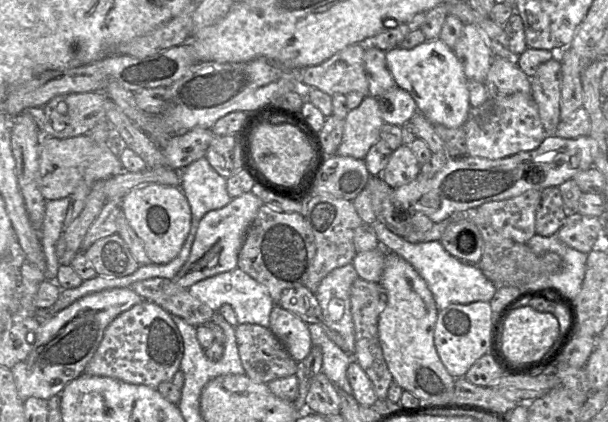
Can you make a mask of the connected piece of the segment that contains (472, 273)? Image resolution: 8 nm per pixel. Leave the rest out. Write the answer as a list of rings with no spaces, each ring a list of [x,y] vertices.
[[[381,222],[369,225],[375,232],[380,246],[386,252],[393,252],[410,263],[425,280],[435,303],[440,310],[451,304],[469,304],[473,302],[490,303],[495,295],[496,286],[482,273],[475,264],[465,263],[450,255],[440,241],[410,243],[404,238],[389,231]]]

